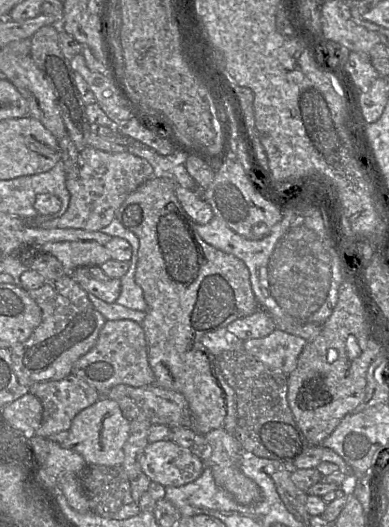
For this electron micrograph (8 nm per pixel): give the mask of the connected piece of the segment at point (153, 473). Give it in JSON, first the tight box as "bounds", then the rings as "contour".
{"bounds":[141,439,205,487],"contour":[[[165,439],[146,446],[141,468],[152,482],[164,487],[179,487],[196,480],[205,465],[189,450]]]}

